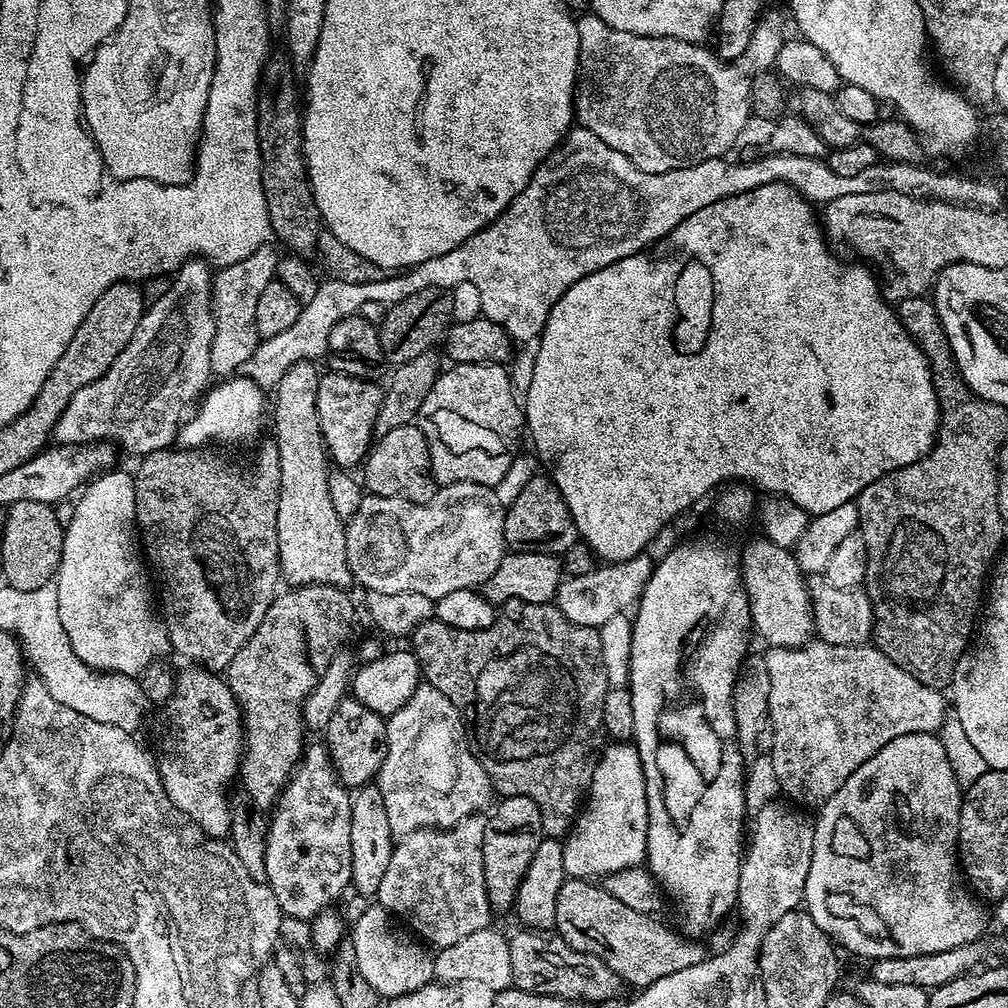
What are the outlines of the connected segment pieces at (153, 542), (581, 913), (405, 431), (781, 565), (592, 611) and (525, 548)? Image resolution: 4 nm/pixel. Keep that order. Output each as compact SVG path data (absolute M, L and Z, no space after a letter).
M272 442L261 446L248 476L208 451L212 450L176 446L143 457L139 461L140 469L134 472L136 522L142 552L158 589L158 604L168 627L171 651L185 656L193 665L220 674L254 630L258 630L282 584L278 558L278 494L282 470L278 466L278 450Z
M584 878L565 879L562 890L558 890L558 910L556 911L555 931L574 950L594 954L624 979L625 985L633 989L649 988L658 978L666 978L666 974L678 974L678 970L687 970L690 966L698 966L698 962L706 959L706 951L700 945L701 941L689 938L679 931L674 932L664 924L659 924L651 915L630 910L626 902L614 898L599 883L589 882Z
M413 422L376 436L374 443L364 457L362 484L371 495L386 498L402 498L415 504L425 504L434 498L436 479L432 476L430 450L419 423Z
M765 538L750 541L745 548L742 548L742 575L754 632L765 640L765 645L773 648L801 648L813 639L813 598L808 592L808 580L805 573L801 572L795 555L789 549L775 545L774 542Z
M643 552L620 563L597 565L596 569L588 574L565 577L556 590L556 607L576 625L599 628L610 618L631 609L639 601L655 568L653 557L648 555L649 553Z
M537 474L522 486L518 498L507 505L504 514L504 543L509 549L522 552L540 552L559 557L578 542L576 523L558 490L547 475Z

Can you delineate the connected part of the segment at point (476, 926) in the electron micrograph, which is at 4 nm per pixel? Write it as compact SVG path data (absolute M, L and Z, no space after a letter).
M479 815L469 816L453 828L420 828L407 833L401 839L404 841L393 847L390 867L382 877L375 899L397 921L403 922L421 941L436 950L489 927L494 910L486 894L483 837L484 820Z

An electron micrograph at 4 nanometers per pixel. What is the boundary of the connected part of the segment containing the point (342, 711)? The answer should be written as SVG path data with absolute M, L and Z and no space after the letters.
M345 698L334 710L330 722L322 730L322 740L328 750L328 757L336 768L341 784L349 790L371 784L380 774L380 767L388 753L386 746L386 720L374 710L362 706L354 698Z

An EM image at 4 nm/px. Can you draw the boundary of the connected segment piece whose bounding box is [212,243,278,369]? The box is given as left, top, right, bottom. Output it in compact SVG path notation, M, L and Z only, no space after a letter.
M271 243L263 244L261 248L254 250L254 254L250 254L250 258L223 265L219 269L220 272L215 273L212 281L212 316L213 318L220 316L220 344L215 345L216 348L220 348L220 356L232 356L232 364L236 364L240 369L243 369L245 362L252 357L261 341L254 326L254 309L258 306L258 297L262 294L262 290L276 275L278 252L272 247Z

